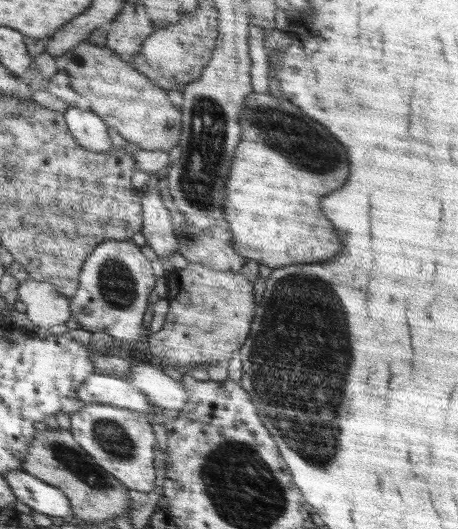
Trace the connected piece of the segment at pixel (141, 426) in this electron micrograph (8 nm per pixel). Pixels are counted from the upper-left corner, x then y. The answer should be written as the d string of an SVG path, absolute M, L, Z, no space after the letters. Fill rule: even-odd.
M89 404L70 416L70 433L92 459L127 488L140 492L154 491L154 445L157 440L148 417L134 411L104 404Z

